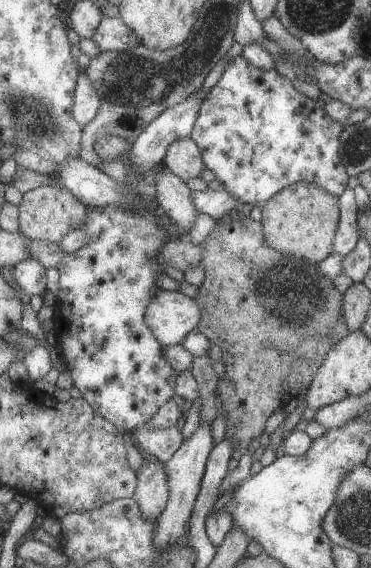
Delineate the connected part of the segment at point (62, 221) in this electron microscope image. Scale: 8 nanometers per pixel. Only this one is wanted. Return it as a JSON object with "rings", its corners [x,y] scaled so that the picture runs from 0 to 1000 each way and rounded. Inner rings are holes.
{"rings":[[[108,327],[65,338],[46,366],[51,410],[135,428],[156,428],[186,407],[218,401],[232,382],[226,359],[164,327]]]}

